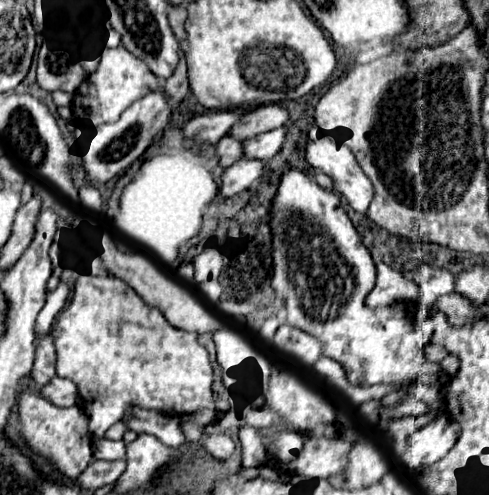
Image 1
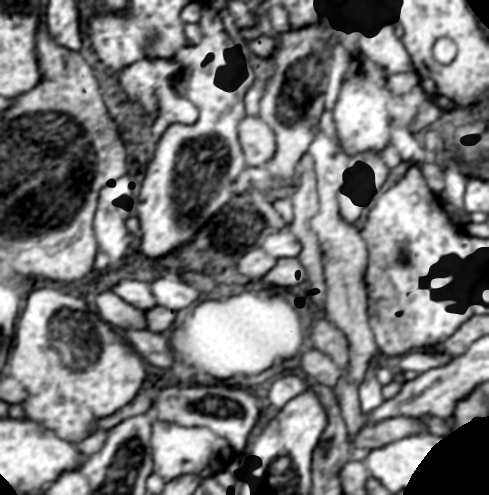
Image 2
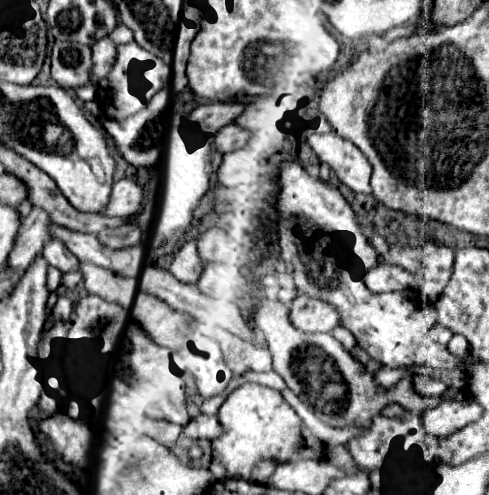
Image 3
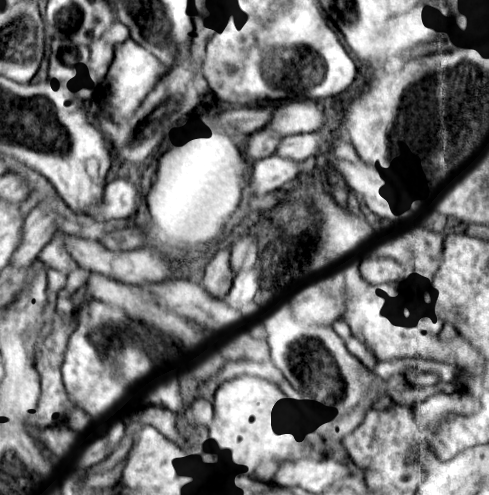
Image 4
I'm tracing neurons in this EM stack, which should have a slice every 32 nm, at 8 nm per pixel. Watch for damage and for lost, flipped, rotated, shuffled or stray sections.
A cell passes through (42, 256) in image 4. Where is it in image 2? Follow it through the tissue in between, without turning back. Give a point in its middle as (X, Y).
(370, 398)

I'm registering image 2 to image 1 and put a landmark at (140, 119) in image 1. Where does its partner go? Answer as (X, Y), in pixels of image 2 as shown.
(192, 408)

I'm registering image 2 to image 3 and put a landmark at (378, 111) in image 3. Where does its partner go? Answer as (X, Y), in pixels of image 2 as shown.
(55, 221)

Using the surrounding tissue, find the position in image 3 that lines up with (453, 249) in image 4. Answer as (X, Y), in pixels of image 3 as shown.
(462, 259)

